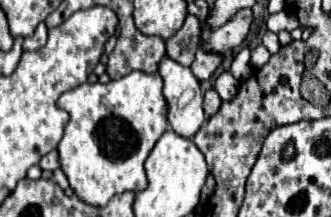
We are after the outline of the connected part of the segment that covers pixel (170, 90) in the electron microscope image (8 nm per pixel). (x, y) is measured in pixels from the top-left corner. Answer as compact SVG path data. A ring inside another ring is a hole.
M168 56L162 58L158 72L164 78L164 96L170 106L170 128L184 138L192 138L206 120L202 110L202 92L196 76L190 68L180 66Z

